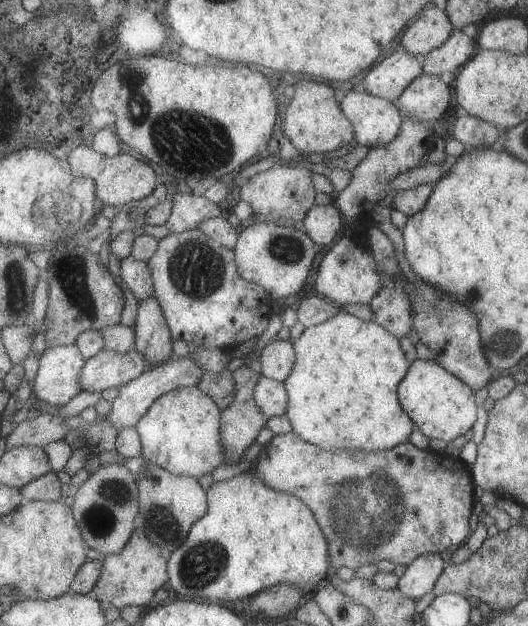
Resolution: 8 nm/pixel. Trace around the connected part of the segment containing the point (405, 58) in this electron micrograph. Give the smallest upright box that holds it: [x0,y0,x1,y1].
[363,47,424,103]

